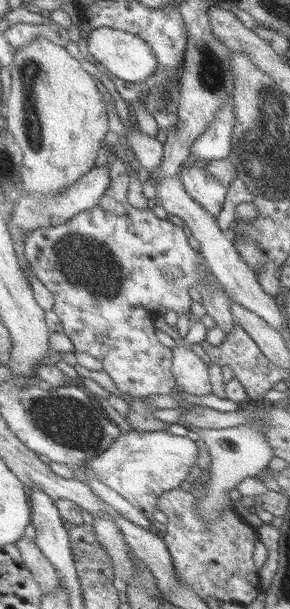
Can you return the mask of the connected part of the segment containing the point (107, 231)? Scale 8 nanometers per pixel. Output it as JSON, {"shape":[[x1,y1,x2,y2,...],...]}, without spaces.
{"shape":[[110,158,107,172,108,186,96,206,75,213,64,223,31,230,24,238,24,257,31,266,33,276,53,295,51,310,61,323,61,332,72,343,74,353,85,353,99,360,101,370,111,379,115,388,129,398,167,395,174,388,174,379,170,374,169,348,158,343,152,320,162,316,165,311,175,312,177,316,185,314,189,318,189,330,184,342,200,343,205,338,206,328,199,319,189,315,192,300,188,294,189,288,197,288,197,281,201,279,197,269,201,269,207,275,205,279,221,289,223,295,227,296,227,292,211,276,199,252,189,247,187,236,181,227,173,225,167,219,157,218,149,208,134,208,127,202,127,165,118,158]]}

